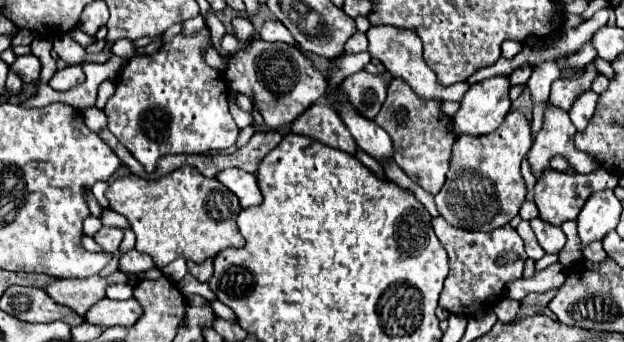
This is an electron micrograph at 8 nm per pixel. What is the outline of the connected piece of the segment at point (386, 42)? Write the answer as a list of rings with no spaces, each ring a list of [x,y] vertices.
[[[387,25],[381,27],[371,27],[367,31],[367,39],[369,39],[369,53],[371,57],[377,57],[385,69],[389,69],[389,73],[393,77],[403,79],[421,99],[439,99],[439,101],[461,101],[461,97],[467,93],[469,85],[463,83],[455,83],[455,85],[441,85],[435,77],[435,73],[427,67],[425,59],[423,59],[423,45],[421,39],[411,33],[411,31],[403,31],[403,29],[393,29]]]

